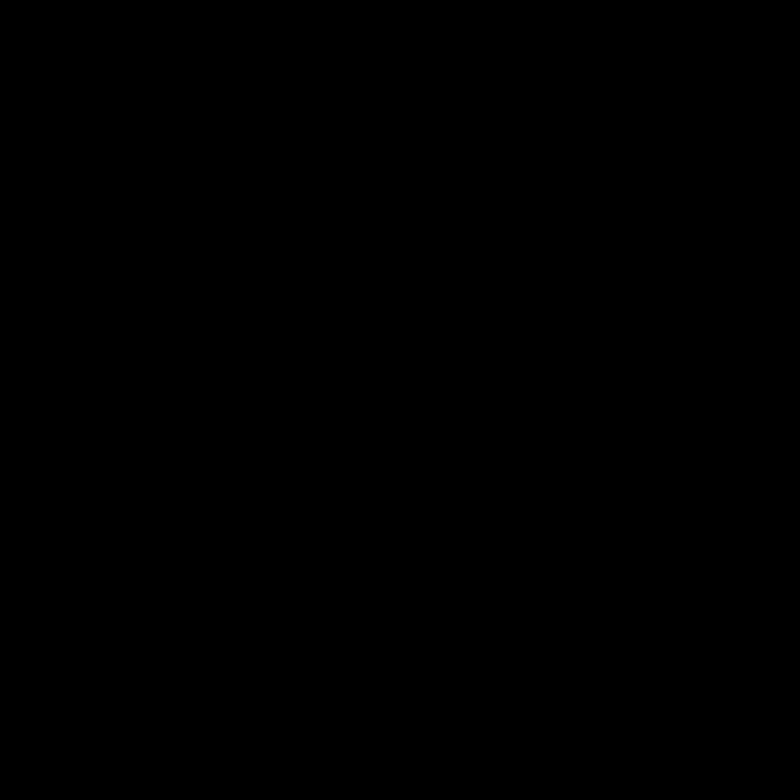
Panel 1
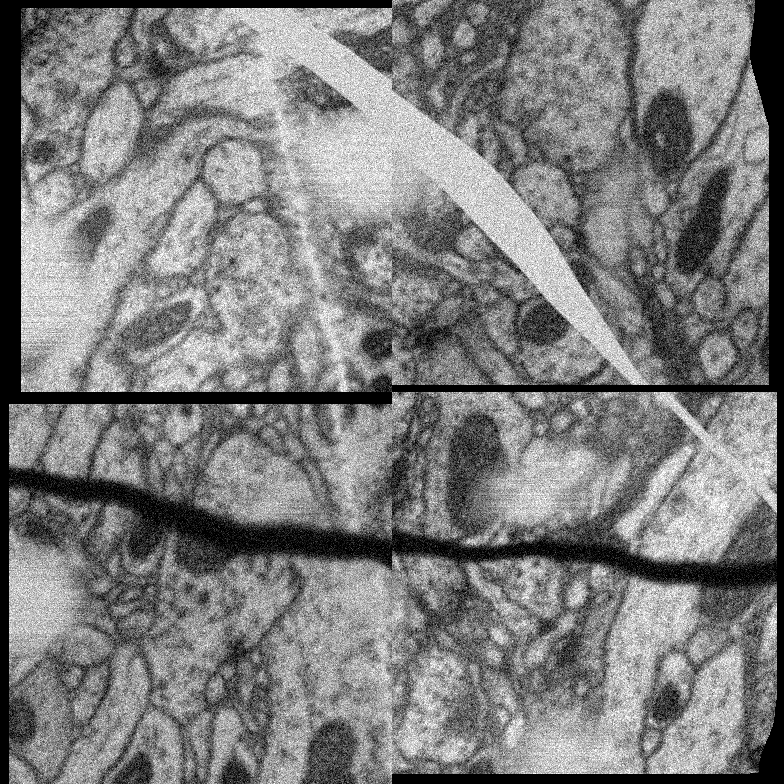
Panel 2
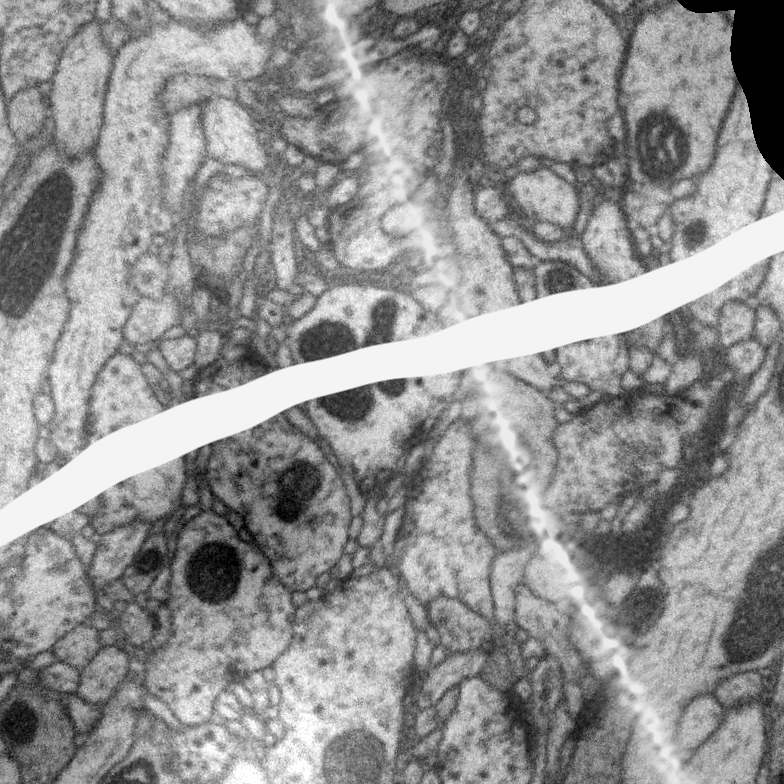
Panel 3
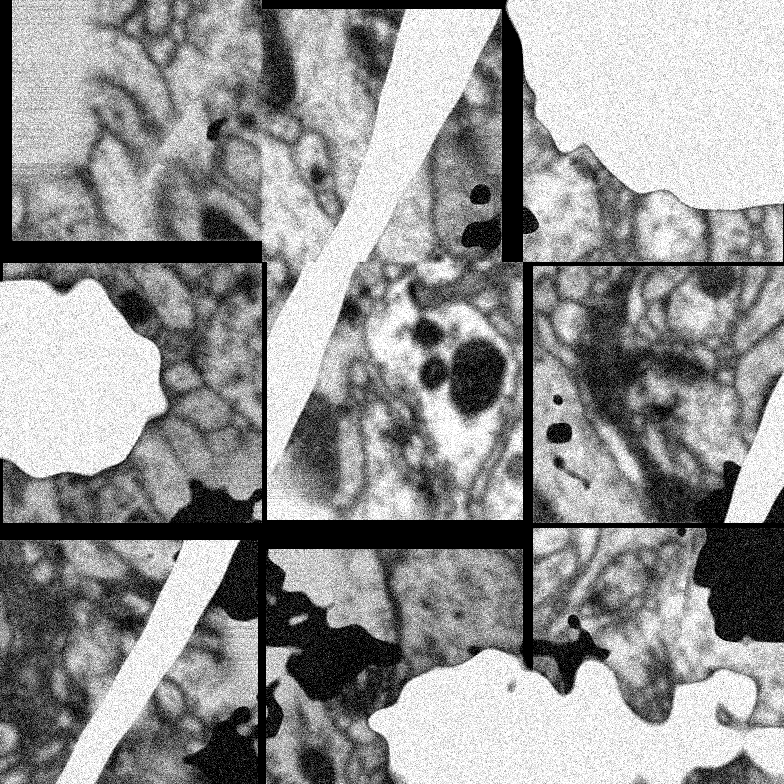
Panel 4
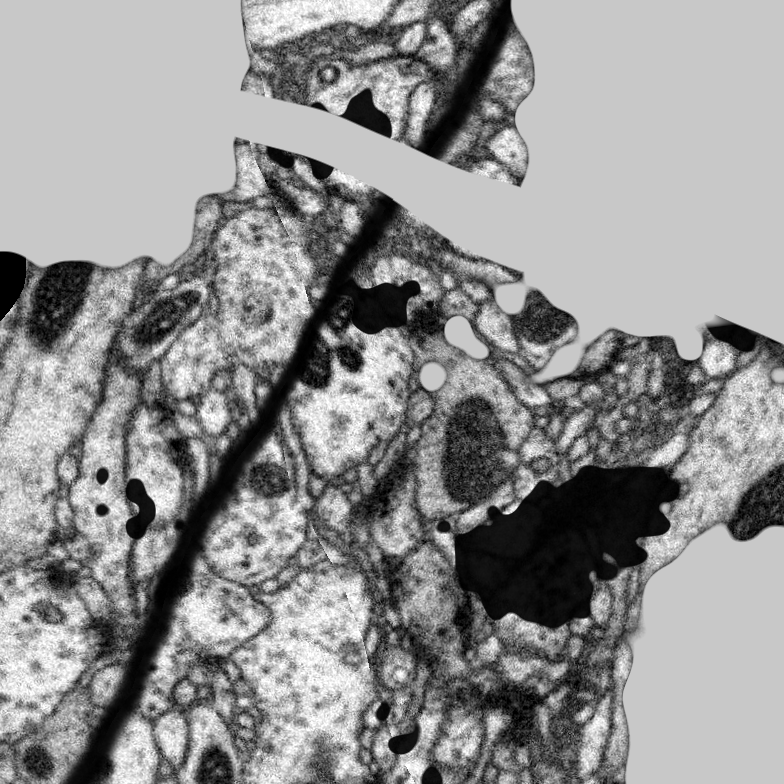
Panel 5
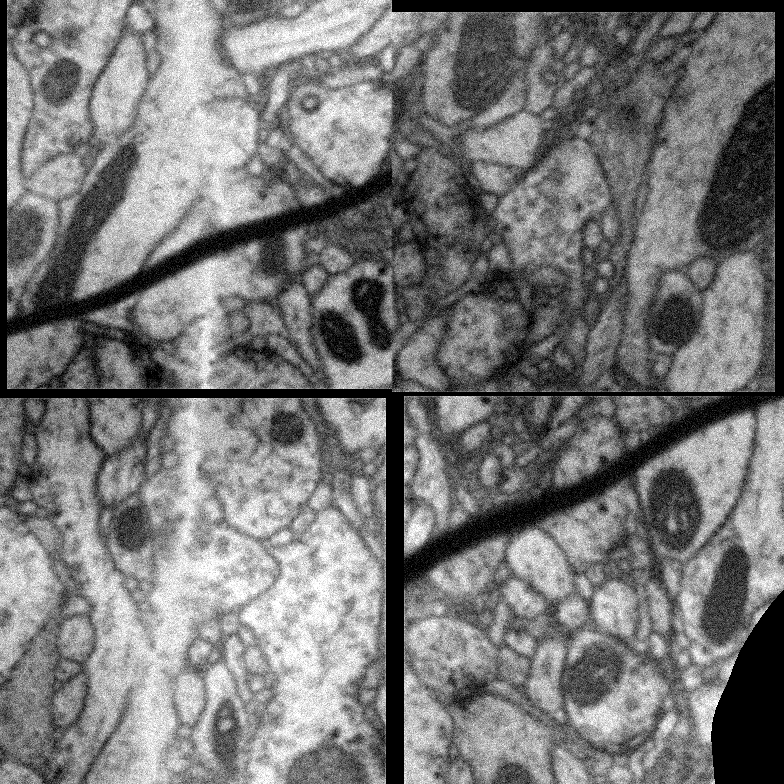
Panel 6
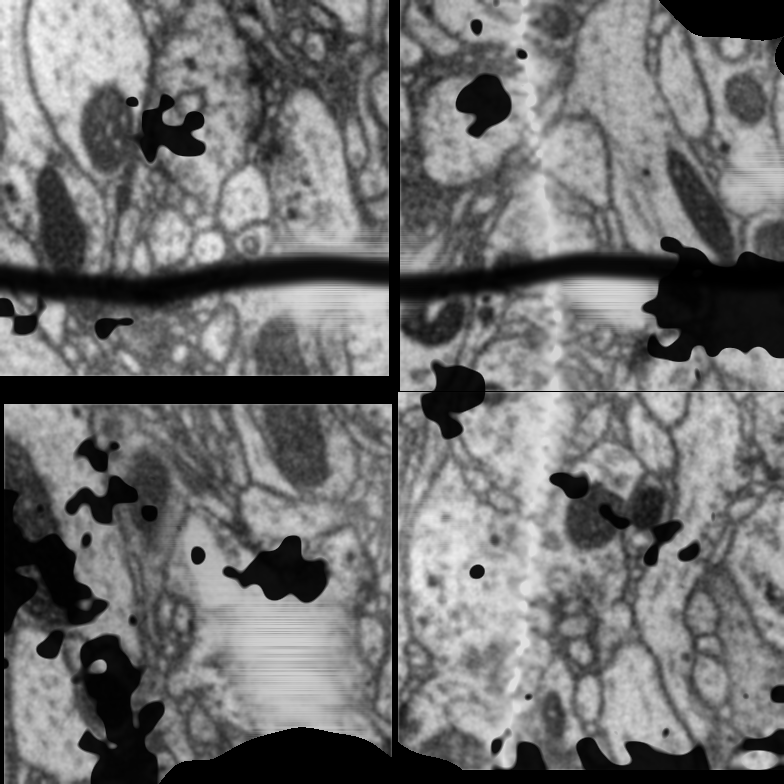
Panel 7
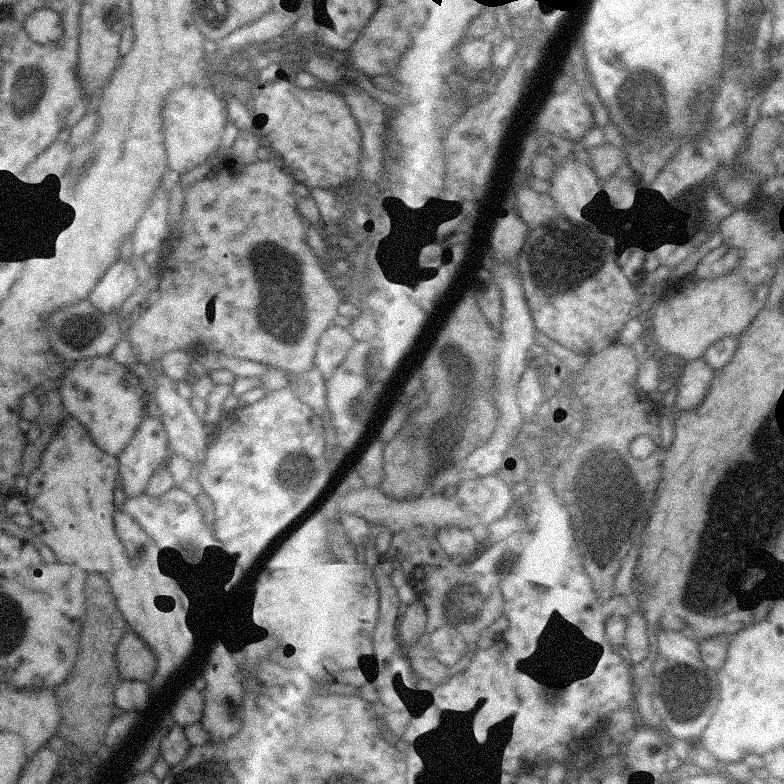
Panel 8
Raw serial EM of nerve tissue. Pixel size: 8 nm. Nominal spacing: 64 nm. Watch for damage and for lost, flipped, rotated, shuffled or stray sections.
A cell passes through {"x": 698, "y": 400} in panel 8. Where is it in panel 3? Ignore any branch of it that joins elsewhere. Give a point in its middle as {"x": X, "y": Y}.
{"x": 743, "y": 359}

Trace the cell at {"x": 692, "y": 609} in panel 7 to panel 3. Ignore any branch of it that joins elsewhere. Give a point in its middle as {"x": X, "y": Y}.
{"x": 80, "y": 648}

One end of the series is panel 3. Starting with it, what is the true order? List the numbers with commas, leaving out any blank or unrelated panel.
3, 4, 2, 5, 6, 7, 8

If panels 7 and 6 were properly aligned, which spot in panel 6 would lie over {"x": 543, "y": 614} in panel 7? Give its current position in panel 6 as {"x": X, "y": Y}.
{"x": 230, "y": 615}

